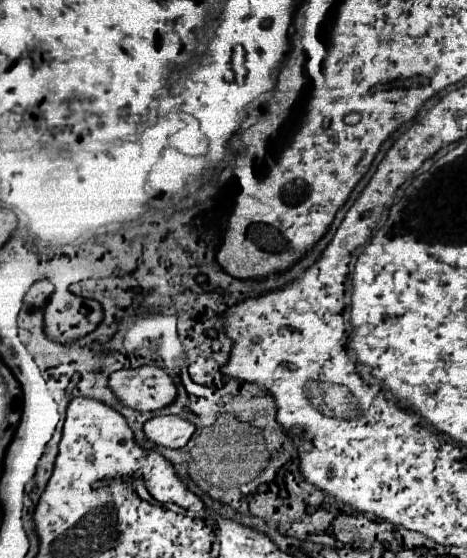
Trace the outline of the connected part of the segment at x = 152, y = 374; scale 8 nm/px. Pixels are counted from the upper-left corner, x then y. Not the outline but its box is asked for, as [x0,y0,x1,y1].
[109,363,177,411]

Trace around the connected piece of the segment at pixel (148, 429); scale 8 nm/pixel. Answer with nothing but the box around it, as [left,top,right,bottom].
[143,415,195,449]

